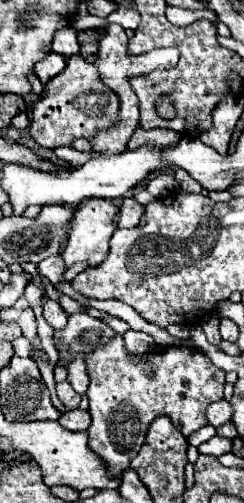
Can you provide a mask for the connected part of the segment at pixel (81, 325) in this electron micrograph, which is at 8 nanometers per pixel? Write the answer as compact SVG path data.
M71 314L69 322L63 330L55 332L55 342L67 342L73 352L95 352L95 348L103 348L115 336L115 330L99 318L89 314Z

